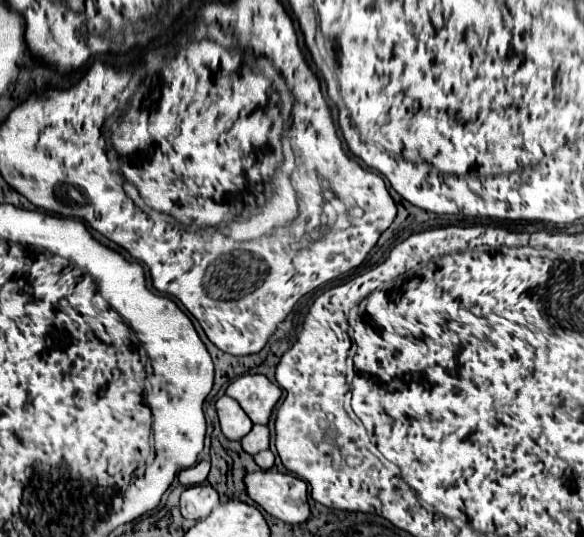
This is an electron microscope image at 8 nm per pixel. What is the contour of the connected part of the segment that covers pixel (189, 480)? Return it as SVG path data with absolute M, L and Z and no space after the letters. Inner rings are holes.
M204 459L204 461L200 461L198 465L188 467L188 469L180 471L178 479L180 479L180 483L184 483L184 485L196 485L196 483L206 481L208 471L210 471L210 461L206 461L206 459Z

